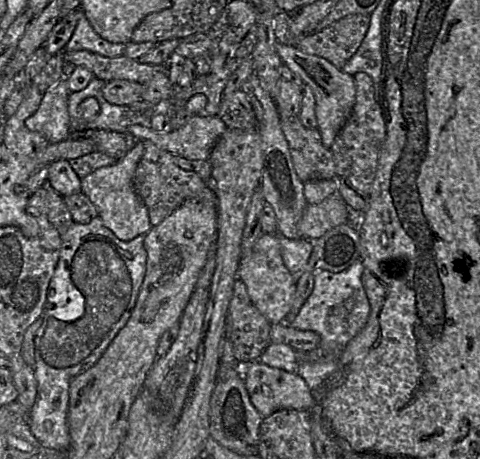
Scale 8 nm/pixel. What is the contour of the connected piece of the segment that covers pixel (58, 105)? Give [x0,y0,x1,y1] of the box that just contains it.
[25,76,70,144]

